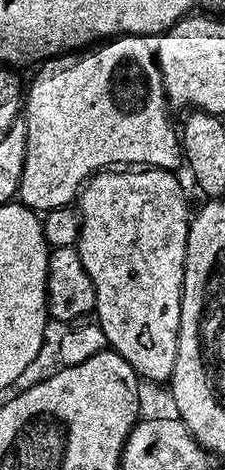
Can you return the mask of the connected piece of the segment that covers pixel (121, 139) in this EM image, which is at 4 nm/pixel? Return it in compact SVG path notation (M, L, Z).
M125 34L118 38L104 40L90 48L80 49L69 54L56 54L48 57L38 67L39 70L32 78L25 90L25 121L27 124L27 151L25 152L25 168L21 174L21 184L17 195L18 201L36 212L56 210L62 206L70 206L79 197L87 179L98 174L101 170L112 168L154 168L156 170L178 171L183 162L183 144L180 131L171 123L172 107L167 100L167 93L163 87L163 74L159 70L157 46L150 37L141 34Z

